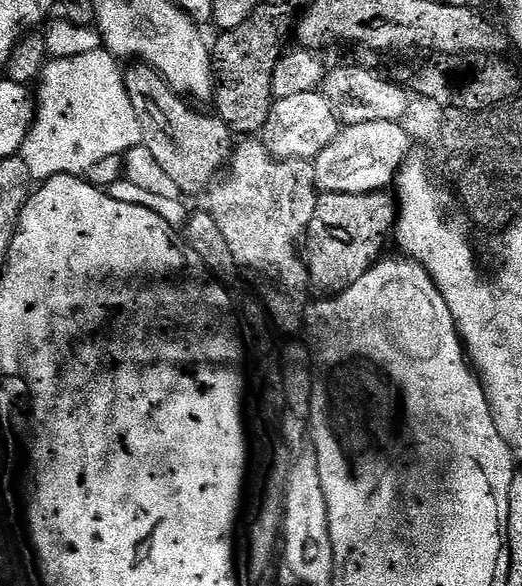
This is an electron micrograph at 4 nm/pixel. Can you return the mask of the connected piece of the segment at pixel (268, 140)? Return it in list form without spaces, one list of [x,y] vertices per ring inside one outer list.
[[[315,90],[274,100],[269,119],[261,131],[261,140],[267,150],[279,160],[301,157],[311,161],[321,151],[325,151],[329,143],[333,143],[340,128],[339,116],[333,111],[329,99],[325,99],[322,92]]]

